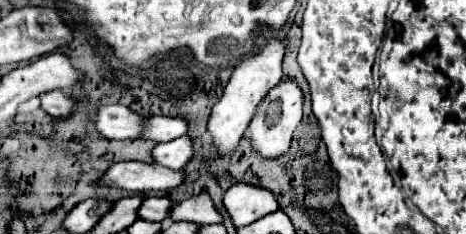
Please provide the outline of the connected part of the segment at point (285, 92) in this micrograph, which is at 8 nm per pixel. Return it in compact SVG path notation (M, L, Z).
M282 80L278 86L274 86L256 108L256 114L246 130L248 138L252 140L254 150L266 158L276 158L284 154L290 146L292 132L302 120L302 104L304 104L304 92L294 80Z

